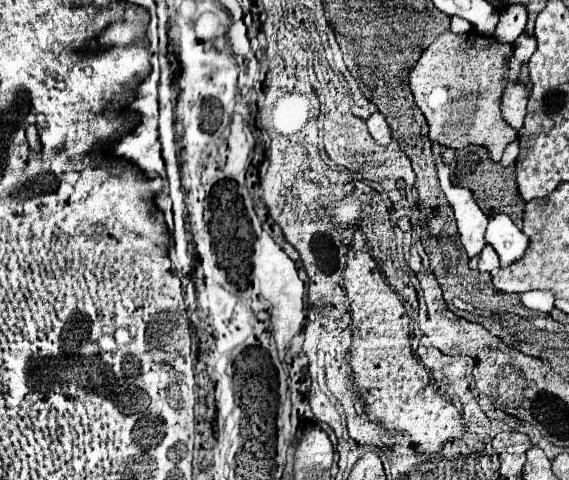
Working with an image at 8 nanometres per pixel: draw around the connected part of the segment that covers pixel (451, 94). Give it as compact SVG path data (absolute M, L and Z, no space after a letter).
M447 30L433 42L433 58L427 58L425 52L409 74L409 86L429 124L431 142L439 140L455 150L481 144L487 146L495 162L501 160L505 146L517 140L517 130L501 114L501 94L511 54L511 44L499 44L493 36L481 36L479 32L457 36Z

